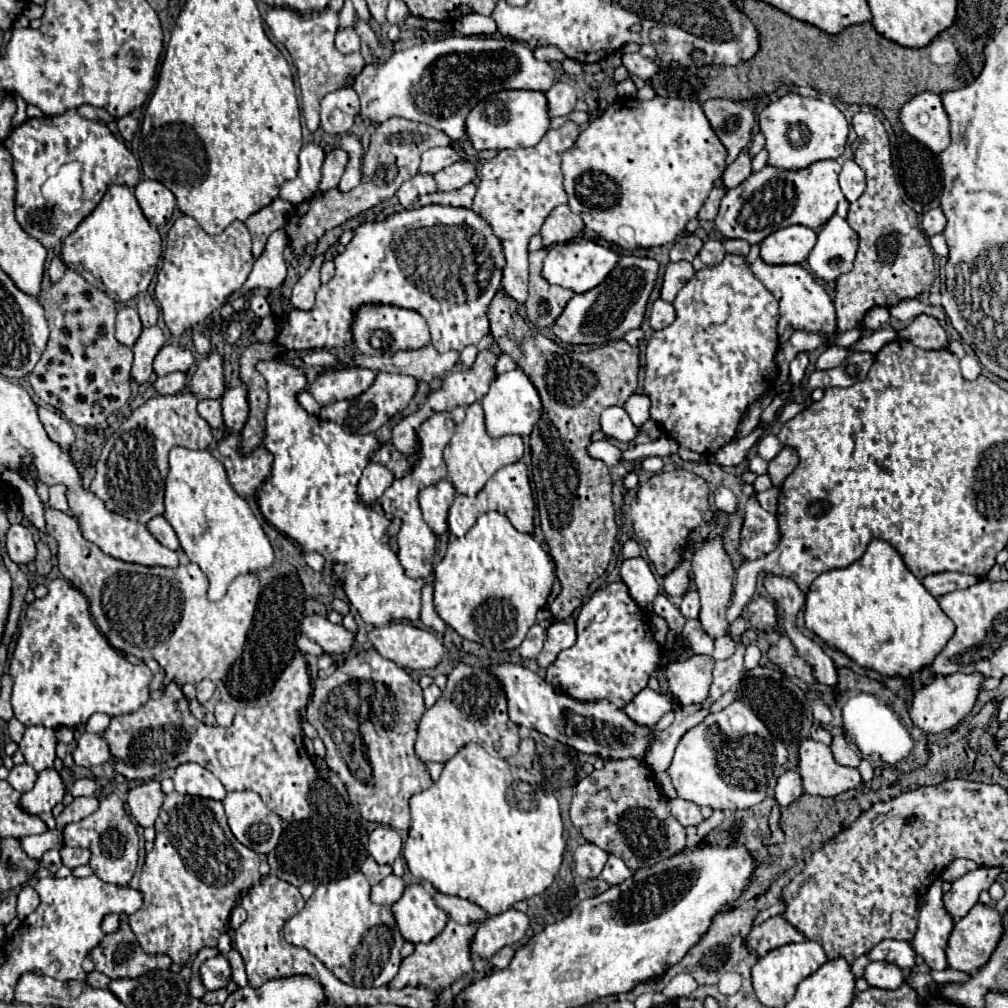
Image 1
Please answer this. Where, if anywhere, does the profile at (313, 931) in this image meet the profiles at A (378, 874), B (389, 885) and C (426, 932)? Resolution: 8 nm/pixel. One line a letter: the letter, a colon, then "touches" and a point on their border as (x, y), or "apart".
A: touches (365, 877)
B: touches (373, 901)
C: touches (395, 924)

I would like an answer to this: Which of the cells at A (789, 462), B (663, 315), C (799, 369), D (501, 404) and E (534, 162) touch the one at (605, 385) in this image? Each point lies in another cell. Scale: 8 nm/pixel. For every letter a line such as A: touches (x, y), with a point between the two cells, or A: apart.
A: apart
B: apart
C: apart
D: touches (537, 393)
E: touches (511, 296)

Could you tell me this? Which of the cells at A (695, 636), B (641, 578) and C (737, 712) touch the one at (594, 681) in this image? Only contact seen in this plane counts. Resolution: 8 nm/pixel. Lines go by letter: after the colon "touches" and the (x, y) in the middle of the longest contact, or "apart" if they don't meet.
A: apart
B: touches (634, 599)
C: apart

